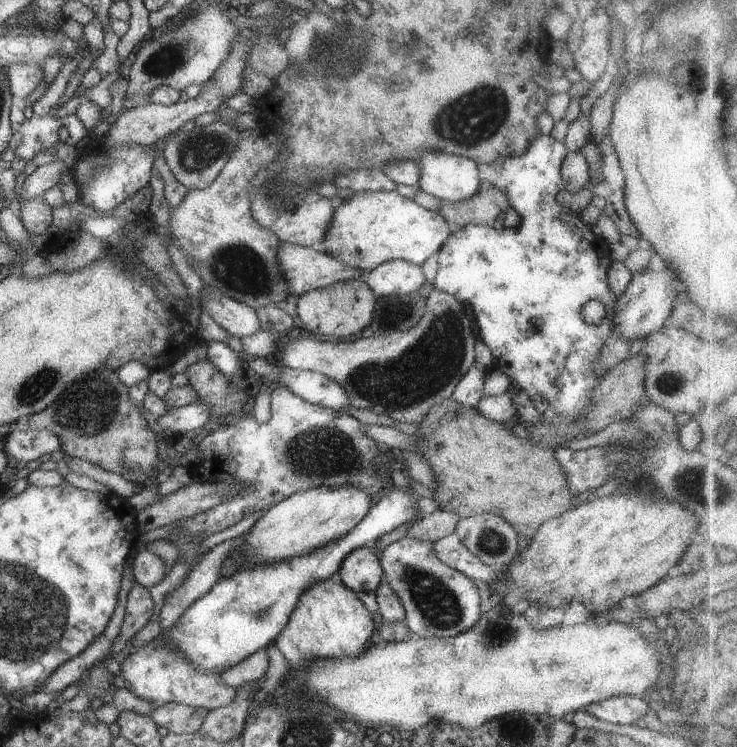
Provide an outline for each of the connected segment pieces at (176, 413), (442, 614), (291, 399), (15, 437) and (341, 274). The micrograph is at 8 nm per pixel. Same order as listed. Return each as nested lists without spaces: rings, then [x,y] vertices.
[[[199,401],[198,403],[170,410],[165,416],[158,418],[161,428],[172,432],[172,438],[190,430],[204,427],[211,420],[213,412]]]
[[[402,538],[378,554],[378,563],[384,572],[385,584],[398,596],[405,609],[404,623],[412,633],[419,637],[449,638],[468,631],[483,616],[485,603],[478,594],[474,581],[464,574],[445,566],[434,551],[434,542]]]
[[[274,386],[270,389],[270,394],[272,396],[272,416],[266,424],[258,424],[252,416],[252,412],[245,411],[239,415],[238,422],[217,425],[215,430],[210,431],[210,434],[200,442],[196,449],[201,456],[191,471],[194,479],[199,482],[224,483],[230,486],[240,483],[245,490],[236,497],[223,501],[215,508],[192,517],[192,520],[184,520],[172,532],[186,530],[190,533],[188,538],[197,536],[200,532],[209,532],[209,535],[218,533],[237,524],[246,515],[255,511],[268,510],[296,492],[315,487],[334,488],[350,484],[360,487],[368,491],[371,496],[378,498],[378,492],[388,485],[386,483],[390,479],[390,474],[388,479],[380,479],[375,472],[375,456],[380,448],[372,438],[366,435],[366,425],[361,424],[347,412],[332,411],[305,402],[302,398],[292,394],[287,387]]]
[[[16,429],[3,442],[3,451],[22,463],[62,451],[57,434],[53,434],[47,429],[40,431],[32,429],[28,432]]]
[[[291,243],[281,244],[277,260],[281,265],[285,279],[287,278],[287,284],[293,297],[291,301],[312,290],[322,289],[335,283],[361,279],[364,272],[357,267],[350,267],[346,263],[333,258],[332,255],[320,248],[297,246]]]

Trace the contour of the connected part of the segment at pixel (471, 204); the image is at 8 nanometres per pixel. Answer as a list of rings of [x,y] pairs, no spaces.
[[[482,181],[478,193],[461,202],[442,201],[439,214],[449,223],[464,227],[470,224],[494,227],[501,212],[511,208],[508,196],[494,184]]]

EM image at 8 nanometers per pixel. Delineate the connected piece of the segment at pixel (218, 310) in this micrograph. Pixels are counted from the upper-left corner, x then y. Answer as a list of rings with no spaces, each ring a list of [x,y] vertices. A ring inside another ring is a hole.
[[[205,288],[200,292],[200,301],[202,310],[207,311],[214,318],[214,321],[231,336],[248,337],[261,330],[256,312],[246,304],[223,296],[218,291],[206,291]]]

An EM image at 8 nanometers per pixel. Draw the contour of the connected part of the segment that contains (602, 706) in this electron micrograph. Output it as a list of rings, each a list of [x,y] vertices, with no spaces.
[[[618,696],[590,704],[585,711],[596,718],[615,725],[633,725],[650,712],[647,699],[634,696]]]

